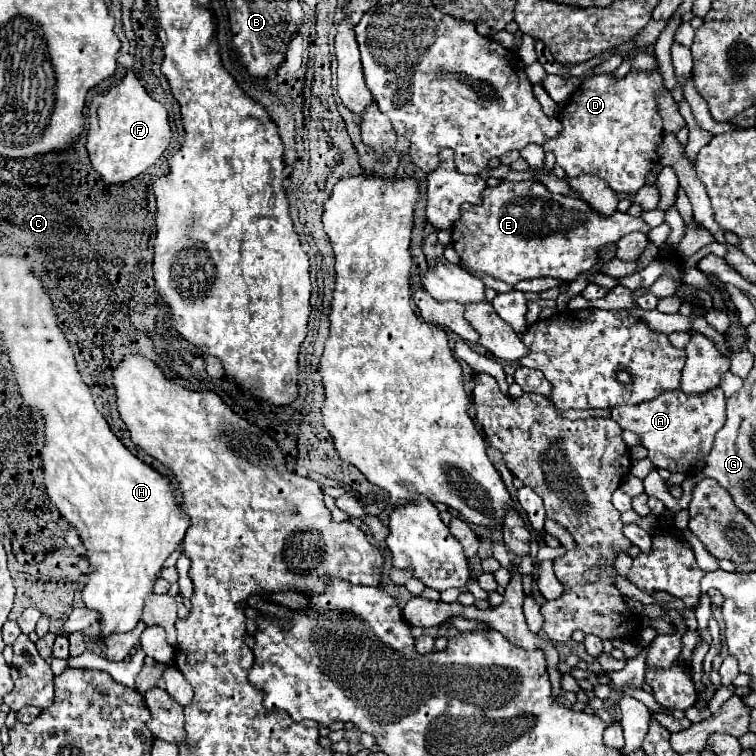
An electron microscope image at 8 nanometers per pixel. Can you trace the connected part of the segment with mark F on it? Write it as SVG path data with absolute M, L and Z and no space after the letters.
M128 73L122 83L104 95L94 97L88 117L88 155L92 167L106 185L126 183L144 173L170 145L168 111L152 99L142 83Z

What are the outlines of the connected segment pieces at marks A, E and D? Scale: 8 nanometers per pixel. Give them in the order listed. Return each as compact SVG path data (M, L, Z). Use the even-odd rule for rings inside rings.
M714 387L712 391L706 391L704 395L684 395L684 391L676 389L676 391L664 391L660 393L656 399L638 403L638 405L620 405L612 409L612 419L628 431L634 431L640 439L642 445L648 449L648 459L658 467L658 469L668 469L670 473L684 473L688 477L698 475L704 469L704 461L702 457L708 455L708 451L712 449L714 437L720 431L720 427L726 421L726 397L724 391L720 387Z
M502 181L498 187L484 189L480 207L464 207L460 219L452 227L452 246L470 271L482 271L510 285L534 277L558 277L564 281L574 281L580 273L586 273L596 265L596 253L602 245L616 243L632 231L648 233L650 227L642 217L630 217L628 213L620 211L610 217L598 215L584 201L576 197L554 195L536 181Z
M630 71L618 81L612 75L586 79L560 111L564 131L544 143L544 151L552 151L556 163L570 177L594 173L616 193L636 193L646 183L646 171L658 161L656 147L662 137L662 117L656 111L656 95L662 89L658 71L650 75Z

